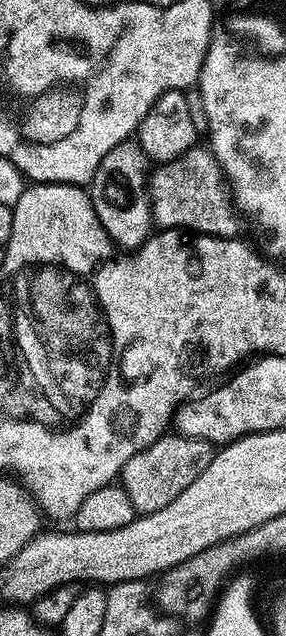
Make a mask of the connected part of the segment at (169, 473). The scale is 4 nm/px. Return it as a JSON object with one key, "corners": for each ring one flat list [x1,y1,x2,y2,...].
{"corners":[[167,433,126,462,120,485,128,493,135,512,150,515,156,509,164,509,164,505,176,501,176,497,180,497,180,493,184,493,184,489,188,489,188,485,192,485,204,469,208,469,215,450,215,444,206,439]]}

